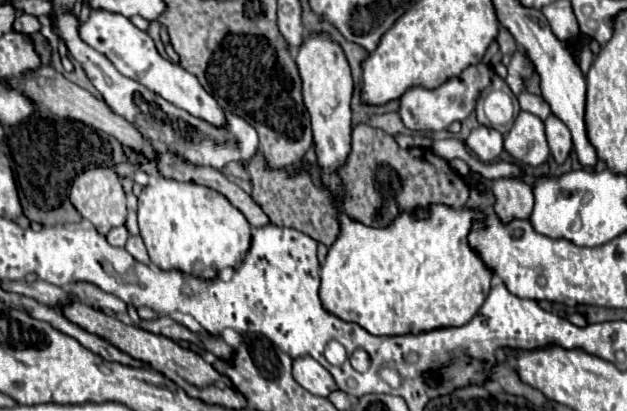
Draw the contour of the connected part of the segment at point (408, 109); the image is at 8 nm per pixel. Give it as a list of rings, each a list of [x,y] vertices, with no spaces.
[[[476,64],[476,66],[468,66],[460,76],[454,76],[450,80],[446,80],[442,86],[428,90],[422,86],[414,86],[410,90],[406,90],[400,96],[400,118],[404,122],[404,126],[408,130],[414,132],[438,132],[448,128],[452,122],[462,122],[464,118],[470,116],[470,112],[474,112],[478,96],[484,88],[488,88],[492,84],[492,78],[496,76],[494,68],[490,64]]]

